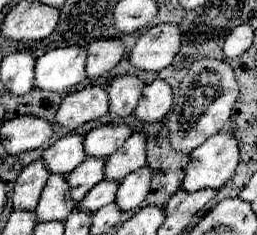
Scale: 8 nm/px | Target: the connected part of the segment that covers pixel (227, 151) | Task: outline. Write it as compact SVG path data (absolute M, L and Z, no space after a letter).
M216 133L208 137L198 149L190 153L182 189L186 193L220 189L234 175L238 159L238 141L232 135Z

